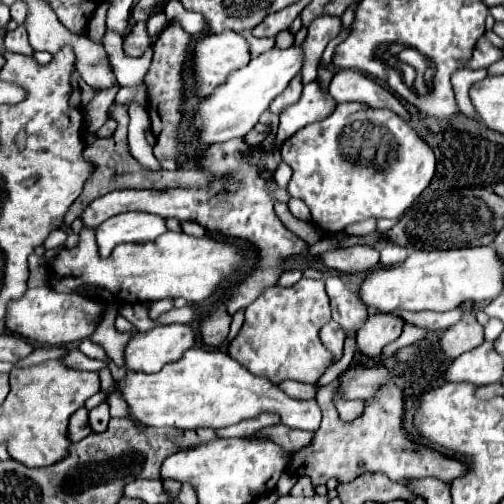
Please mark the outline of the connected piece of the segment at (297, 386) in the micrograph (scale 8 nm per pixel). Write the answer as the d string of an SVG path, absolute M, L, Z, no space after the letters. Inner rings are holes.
M285 380L285 382L279 382L277 384L281 390L285 390L287 396L291 398L299 398L299 400L305 400L305 398L315 398L317 394L317 386L309 386L309 384L301 384L301 382L293 382L293 380Z

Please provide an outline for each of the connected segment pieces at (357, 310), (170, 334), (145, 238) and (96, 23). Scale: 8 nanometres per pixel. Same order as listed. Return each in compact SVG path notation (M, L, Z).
M329 276L325 284L327 284L327 294L331 298L333 320L343 328L345 334L349 334L351 330L357 332L365 324L369 314L365 304L357 298L357 292L351 292L345 288L341 278Z
M169 324L169 326L155 326L149 332L137 332L125 346L125 366L129 370L141 372L157 372L167 362L175 362L183 356L187 348L195 344L195 332L187 324Z
M123 212L105 220L97 228L97 246L101 256L109 256L117 244L149 242L163 232L167 232L165 218L147 212Z
M101 4L97 12L93 12L89 20L89 36L93 42L101 42L103 32L105 32L105 14L107 14L107 4Z

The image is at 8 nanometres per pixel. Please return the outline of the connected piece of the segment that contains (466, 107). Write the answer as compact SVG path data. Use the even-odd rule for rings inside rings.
M461 68L461 70L453 72L451 84L453 84L453 92L455 92L457 106L459 106L459 110L461 110L463 114L473 116L473 118L477 116L477 114L475 114L475 108L473 108L473 104L471 104L471 100L469 100L469 88L471 88L475 82L483 80L485 76L487 76L487 70L485 70L485 68L481 68L481 70Z

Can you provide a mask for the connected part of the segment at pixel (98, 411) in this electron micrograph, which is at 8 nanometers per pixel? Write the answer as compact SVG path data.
M99 404L97 408L93 408L89 412L89 426L91 426L91 432L95 434L101 434L105 432L107 424L109 424L109 404Z

